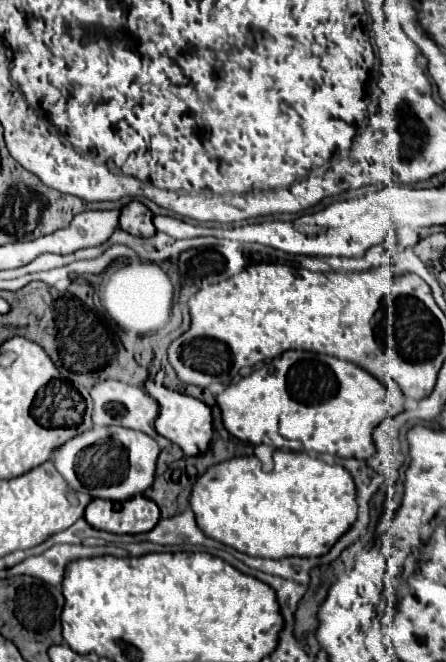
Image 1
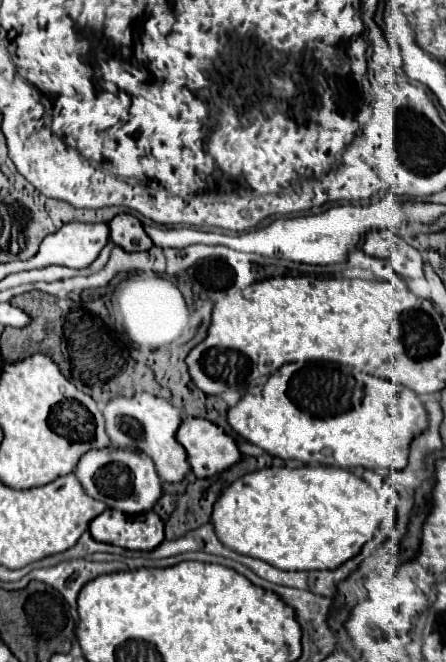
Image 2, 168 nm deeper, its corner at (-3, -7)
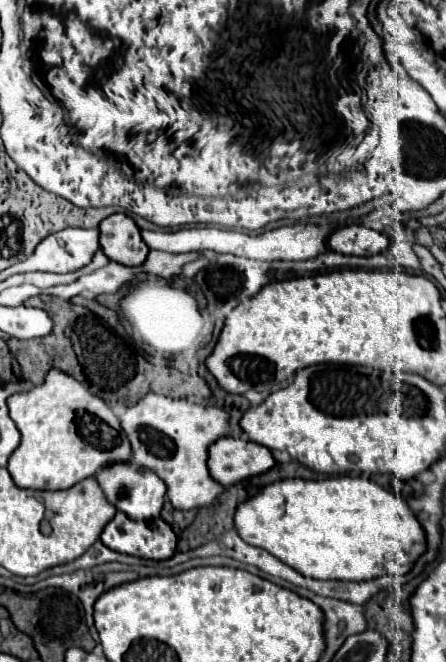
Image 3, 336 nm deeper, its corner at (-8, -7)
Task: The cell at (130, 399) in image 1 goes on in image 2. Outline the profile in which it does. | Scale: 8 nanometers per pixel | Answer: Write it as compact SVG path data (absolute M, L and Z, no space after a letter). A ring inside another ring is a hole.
M135 393L133 397L111 399L103 409L103 417L111 443L147 453L153 459L159 477L169 483L179 483L185 477L185 473L189 471L187 453L175 439L175 431L179 429L183 419L183 413L179 409L171 407L165 399L159 399L155 395Z

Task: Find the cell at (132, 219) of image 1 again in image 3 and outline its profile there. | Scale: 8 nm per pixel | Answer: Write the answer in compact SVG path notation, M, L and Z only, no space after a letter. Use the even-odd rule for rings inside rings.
M116 213L100 221L100 249L108 255L110 261L116 261L126 267L138 267L148 255L148 247L142 243L140 229L136 223L124 215Z

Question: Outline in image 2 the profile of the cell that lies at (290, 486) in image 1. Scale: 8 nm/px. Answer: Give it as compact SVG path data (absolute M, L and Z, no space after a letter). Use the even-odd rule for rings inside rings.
M265 467L247 473L227 485L211 513L211 525L217 539L241 553L255 559L263 559L283 571L309 571L309 569L337 569L341 563L359 553L365 541L373 537L373 531L383 519L391 519L395 513L389 511L377 497L377 493L357 475L347 469L331 467Z

